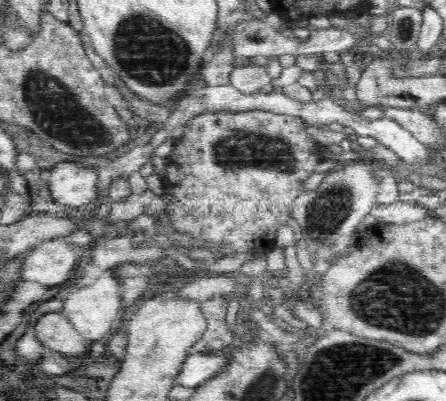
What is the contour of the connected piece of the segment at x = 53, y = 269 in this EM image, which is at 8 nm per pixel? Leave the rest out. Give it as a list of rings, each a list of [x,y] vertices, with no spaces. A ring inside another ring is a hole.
[[[63,236],[41,242],[26,254],[21,277],[50,287],[65,282],[79,261],[72,247],[70,239]]]

